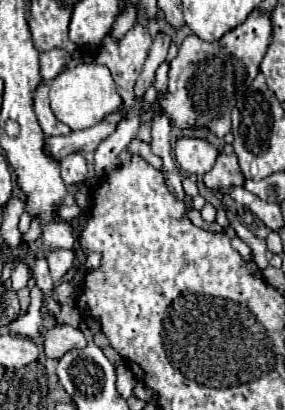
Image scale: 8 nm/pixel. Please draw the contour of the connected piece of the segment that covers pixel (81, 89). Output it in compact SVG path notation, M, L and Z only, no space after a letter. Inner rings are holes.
M80 62L76 68L62 72L50 84L50 106L60 122L72 130L86 130L102 122L108 114L118 112L122 98L116 90L114 78L106 66Z

